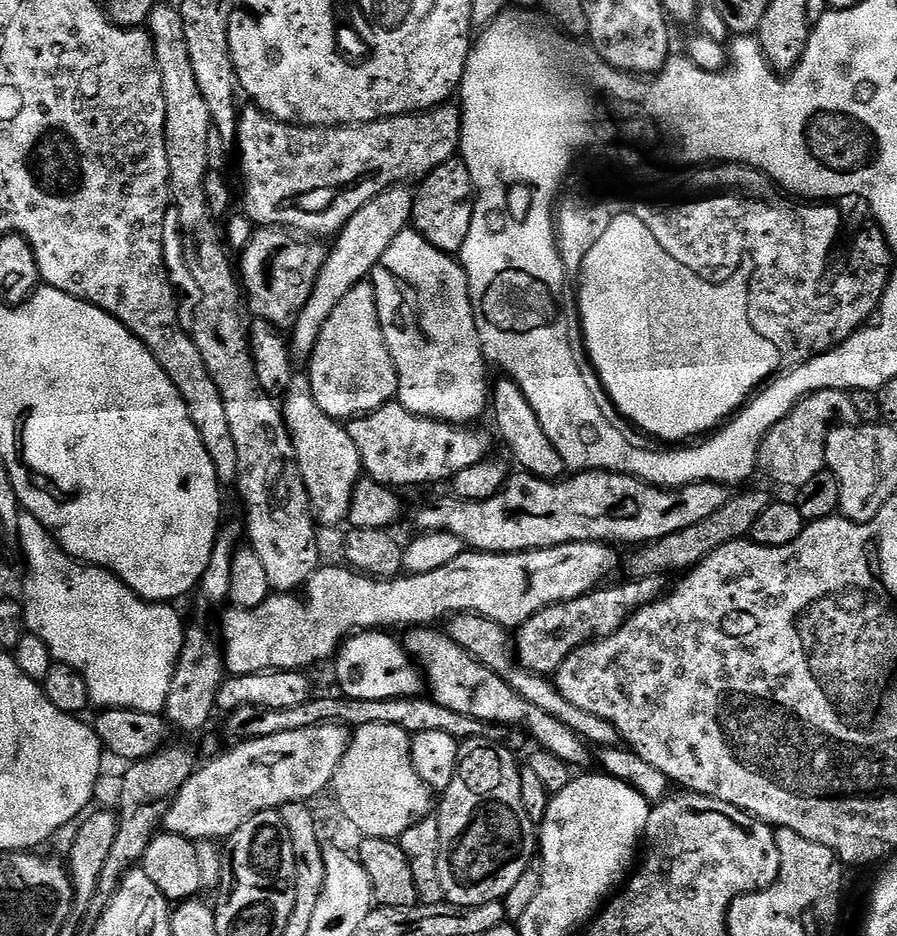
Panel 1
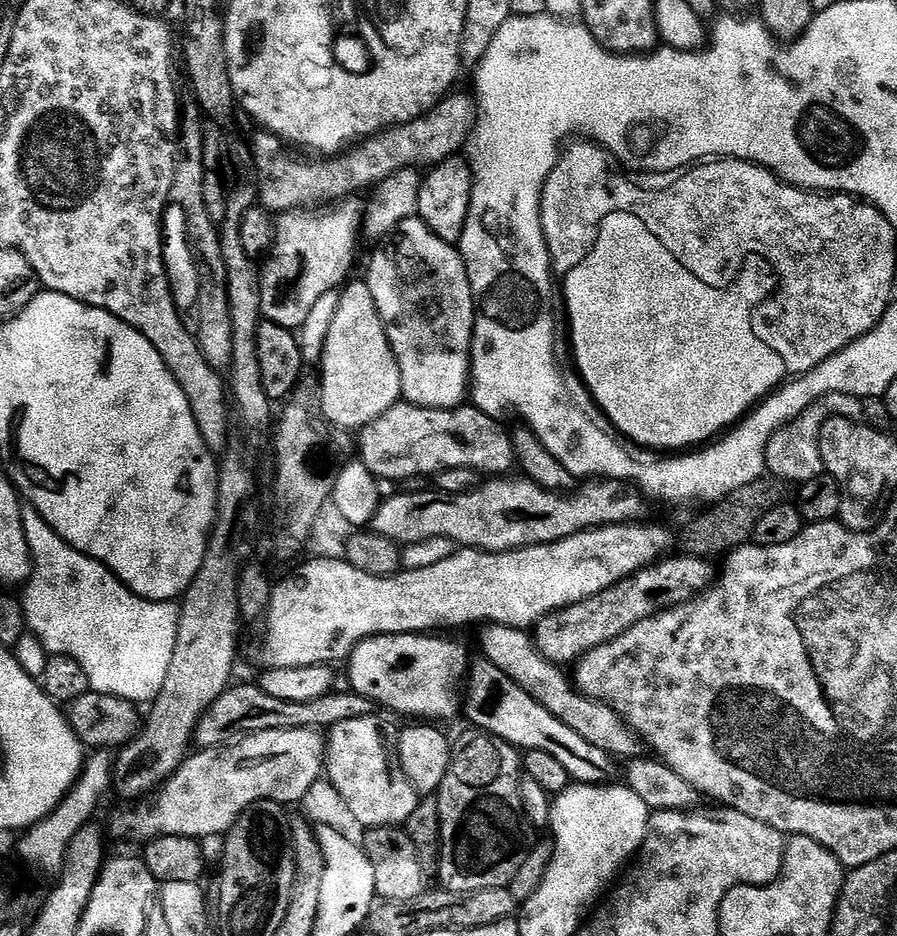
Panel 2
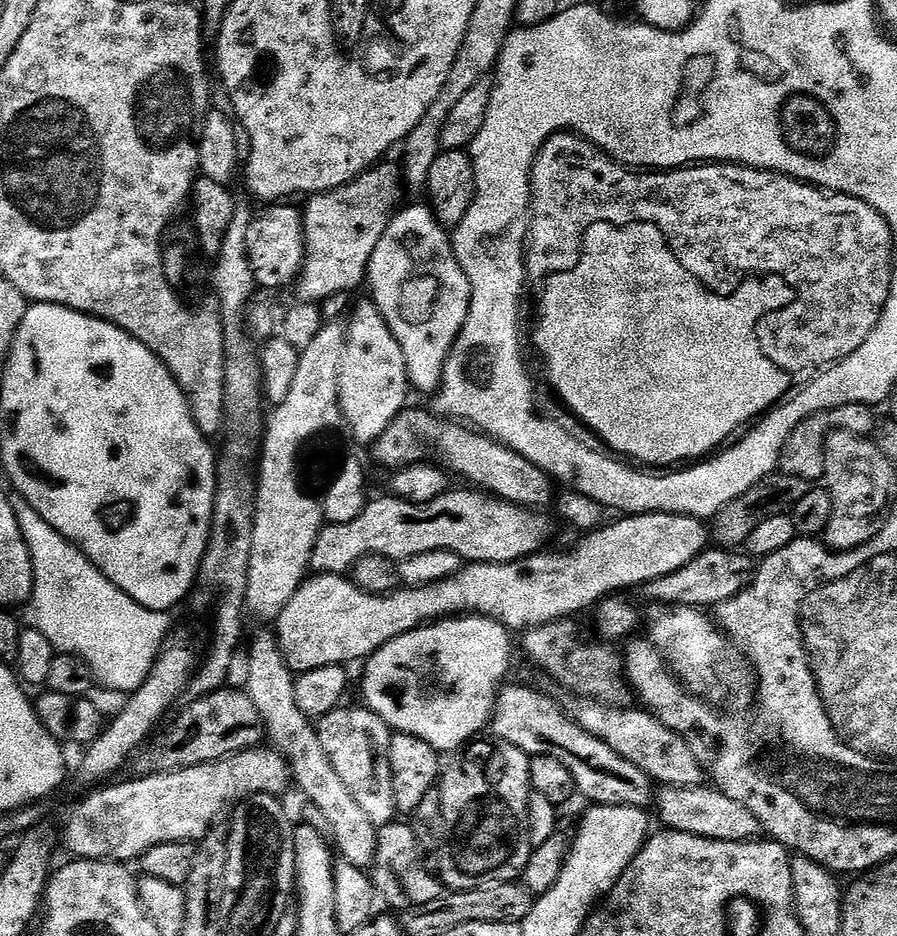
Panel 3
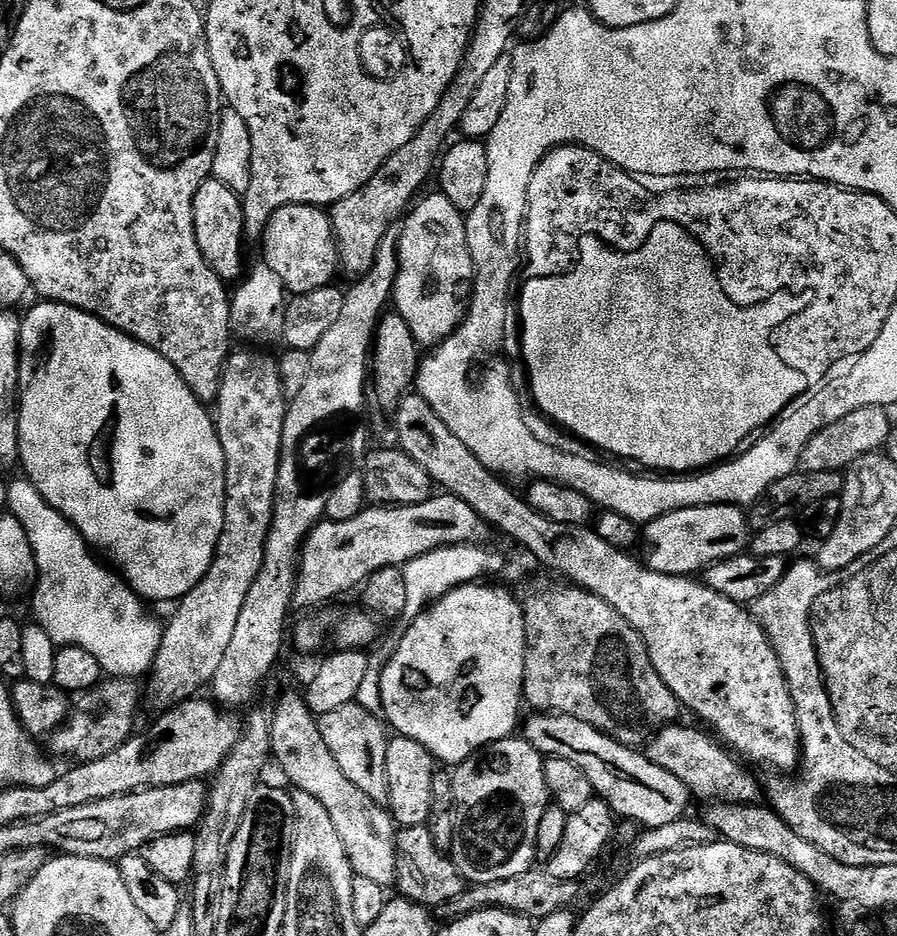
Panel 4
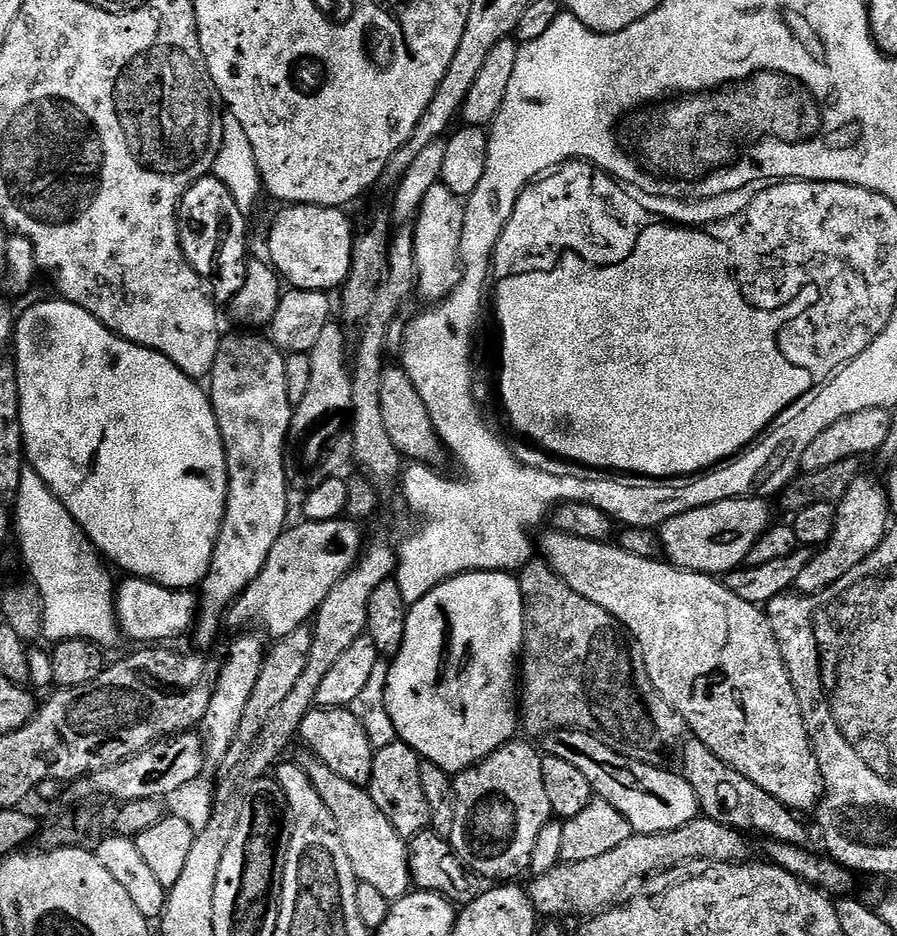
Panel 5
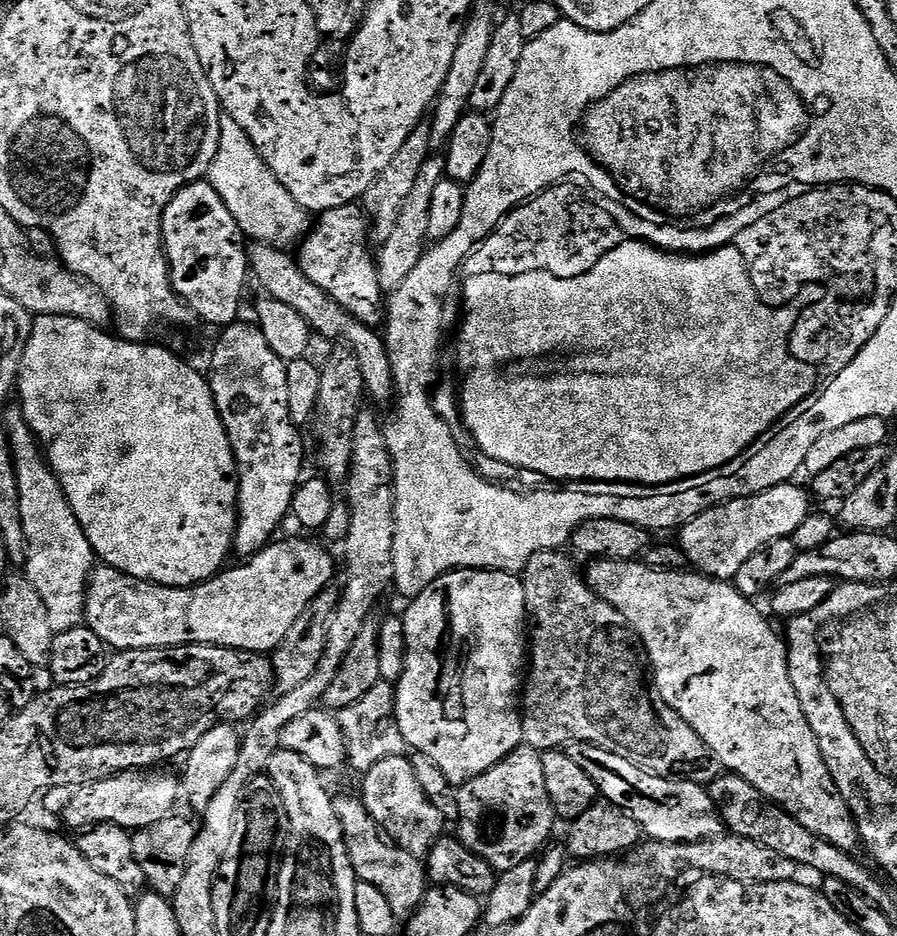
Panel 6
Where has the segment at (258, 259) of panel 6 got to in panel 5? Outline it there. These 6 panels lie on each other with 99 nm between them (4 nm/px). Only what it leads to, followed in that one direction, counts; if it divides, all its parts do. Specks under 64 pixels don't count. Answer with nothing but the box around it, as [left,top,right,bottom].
[378,367,446,466]

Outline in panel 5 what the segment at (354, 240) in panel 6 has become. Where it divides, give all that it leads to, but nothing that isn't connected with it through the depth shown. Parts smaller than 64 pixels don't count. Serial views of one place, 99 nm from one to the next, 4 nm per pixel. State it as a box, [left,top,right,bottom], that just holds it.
[268,204,354,294]

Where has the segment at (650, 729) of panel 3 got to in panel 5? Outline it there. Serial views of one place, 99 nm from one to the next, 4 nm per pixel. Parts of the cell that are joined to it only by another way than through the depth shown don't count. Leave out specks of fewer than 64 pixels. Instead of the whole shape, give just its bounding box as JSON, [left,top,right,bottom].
[682,738,808,845]

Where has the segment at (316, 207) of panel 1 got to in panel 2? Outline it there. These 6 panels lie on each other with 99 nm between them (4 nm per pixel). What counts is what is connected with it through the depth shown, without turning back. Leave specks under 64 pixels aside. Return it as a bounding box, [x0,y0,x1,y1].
[255,91,478,213]

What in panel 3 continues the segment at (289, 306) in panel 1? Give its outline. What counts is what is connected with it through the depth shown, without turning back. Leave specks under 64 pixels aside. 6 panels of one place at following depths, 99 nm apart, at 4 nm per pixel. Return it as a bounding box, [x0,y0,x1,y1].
[294,163,406,305]

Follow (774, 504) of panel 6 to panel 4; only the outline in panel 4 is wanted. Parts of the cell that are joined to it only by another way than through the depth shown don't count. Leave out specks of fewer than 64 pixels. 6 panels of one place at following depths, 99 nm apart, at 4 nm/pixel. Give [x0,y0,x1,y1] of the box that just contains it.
[643,504,750,576]

